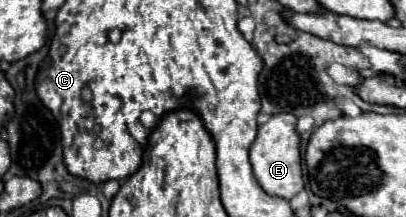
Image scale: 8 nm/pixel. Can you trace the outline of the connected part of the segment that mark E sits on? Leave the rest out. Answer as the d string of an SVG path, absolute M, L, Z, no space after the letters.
M276 113L264 125L258 127L258 137L250 147L250 163L254 167L254 175L262 189L270 195L278 195L282 199L292 199L296 193L304 189L302 175L302 153L300 153L300 135L296 131L298 117L292 113Z

